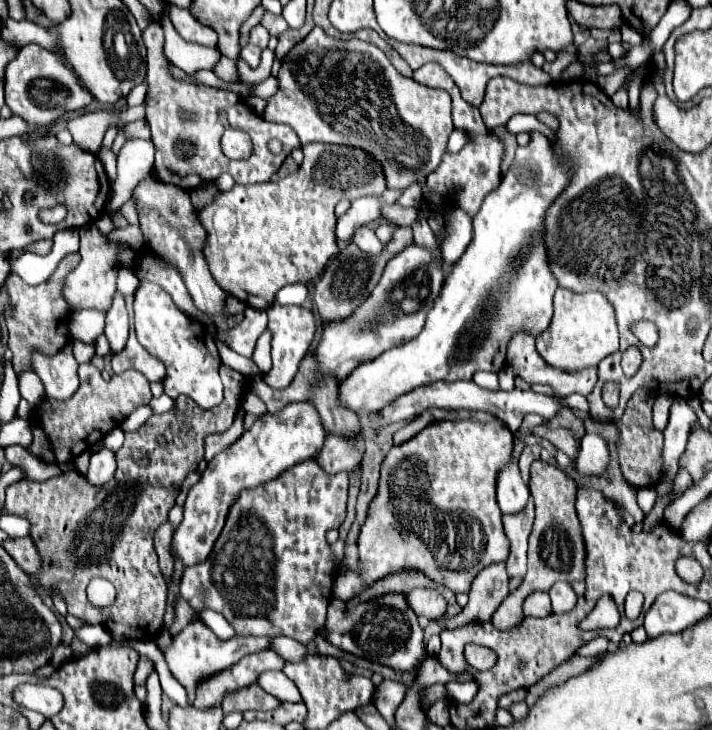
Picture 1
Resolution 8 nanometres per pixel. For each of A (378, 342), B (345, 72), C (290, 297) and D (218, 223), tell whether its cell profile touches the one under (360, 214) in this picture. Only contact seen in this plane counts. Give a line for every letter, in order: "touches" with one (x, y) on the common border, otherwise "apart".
A: apart
B: touches (394, 189)
C: apart
D: touches (369, 195)

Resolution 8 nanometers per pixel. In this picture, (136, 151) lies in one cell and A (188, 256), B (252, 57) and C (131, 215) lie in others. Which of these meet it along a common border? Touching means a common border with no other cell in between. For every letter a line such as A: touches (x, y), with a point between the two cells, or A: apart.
A: touches (136, 185)
B: apart
C: touches (124, 203)

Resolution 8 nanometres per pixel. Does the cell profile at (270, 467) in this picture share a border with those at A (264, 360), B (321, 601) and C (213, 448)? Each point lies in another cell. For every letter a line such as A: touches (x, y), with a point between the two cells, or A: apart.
A: apart
B: touches (234, 501)
C: touches (226, 447)

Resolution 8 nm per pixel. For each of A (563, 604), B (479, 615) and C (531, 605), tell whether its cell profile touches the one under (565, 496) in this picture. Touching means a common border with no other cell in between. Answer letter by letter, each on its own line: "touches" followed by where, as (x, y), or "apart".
A: touches (557, 581)
B: touches (498, 606)
C: touches (526, 598)

